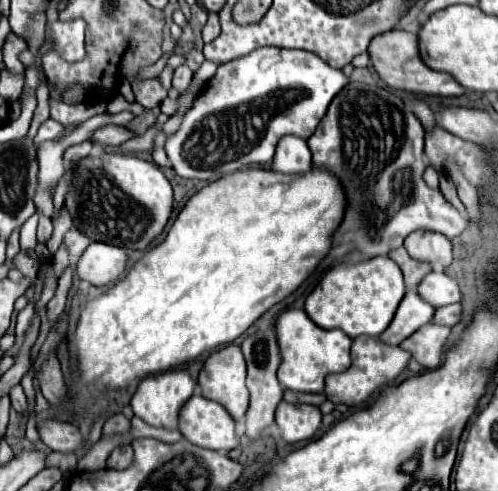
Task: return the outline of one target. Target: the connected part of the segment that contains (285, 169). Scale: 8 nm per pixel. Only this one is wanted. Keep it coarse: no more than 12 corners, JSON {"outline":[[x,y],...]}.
{"outline":[[284,136],[272,170],[304,174],[312,154],[304,138]]}

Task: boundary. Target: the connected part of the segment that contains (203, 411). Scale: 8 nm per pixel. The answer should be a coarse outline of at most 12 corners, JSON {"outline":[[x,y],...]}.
{"outline":[[204,396],[180,408],[178,430],[200,448],[238,446],[232,416]]}

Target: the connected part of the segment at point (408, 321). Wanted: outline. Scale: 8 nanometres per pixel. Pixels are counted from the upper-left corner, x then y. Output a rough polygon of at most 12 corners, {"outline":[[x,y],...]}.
{"outline":[[408,290],[388,330],[378,338],[396,346],[432,322],[434,308]]}

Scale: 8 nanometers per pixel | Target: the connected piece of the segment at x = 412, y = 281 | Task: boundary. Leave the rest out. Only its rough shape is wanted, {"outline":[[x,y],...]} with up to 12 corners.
{"outline":[[404,248],[388,254],[402,270],[406,288],[416,288],[432,268]]}

